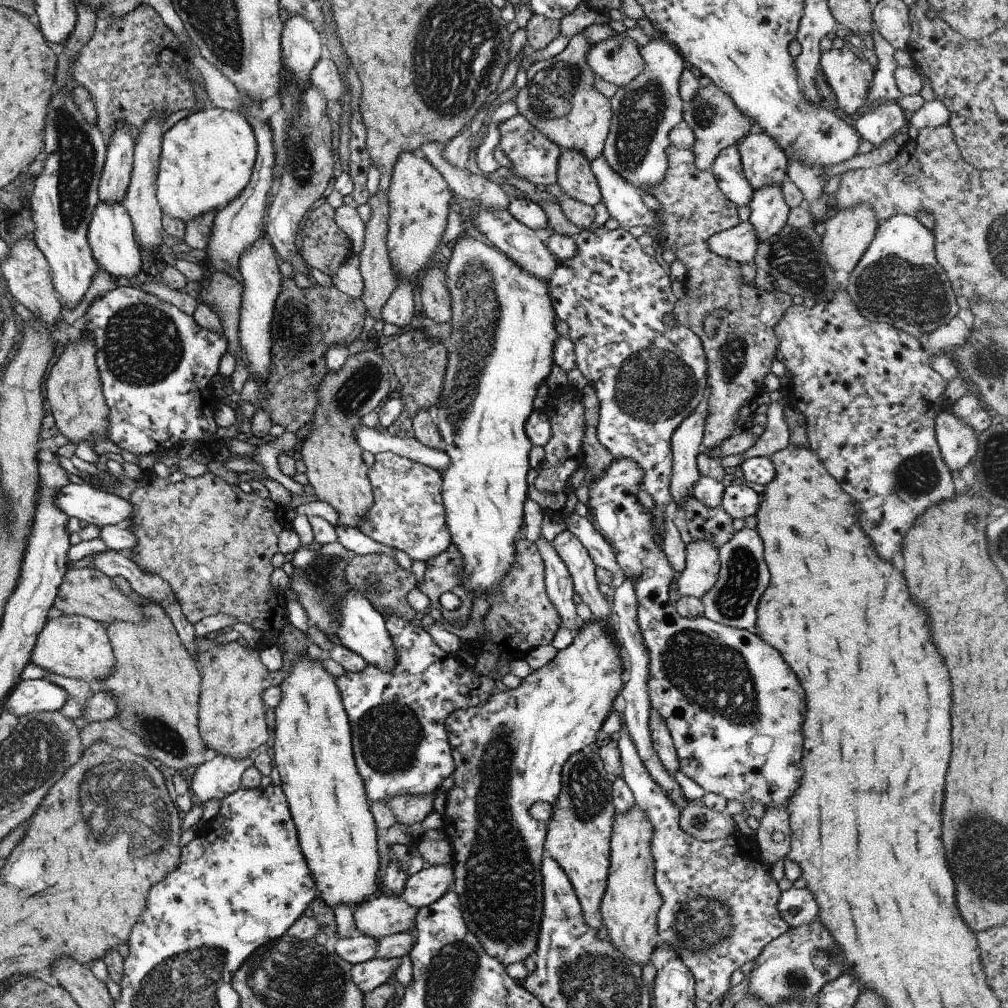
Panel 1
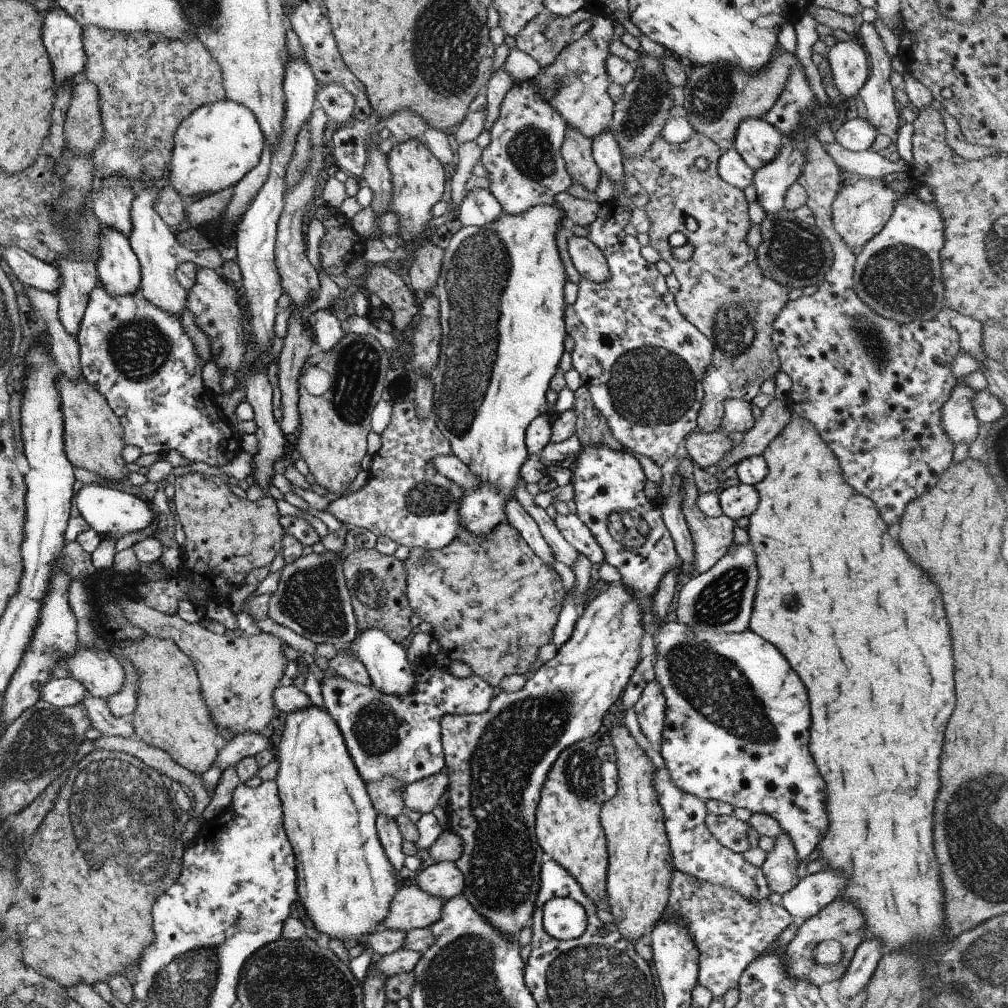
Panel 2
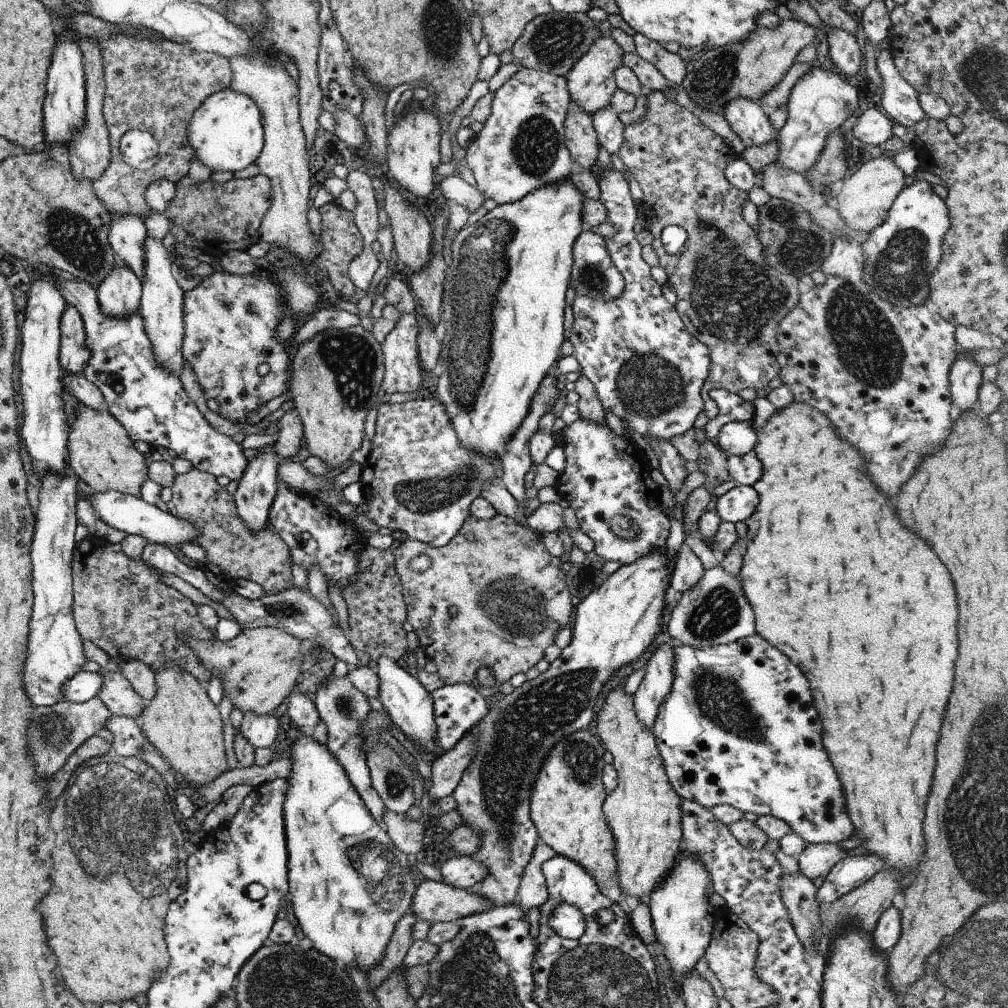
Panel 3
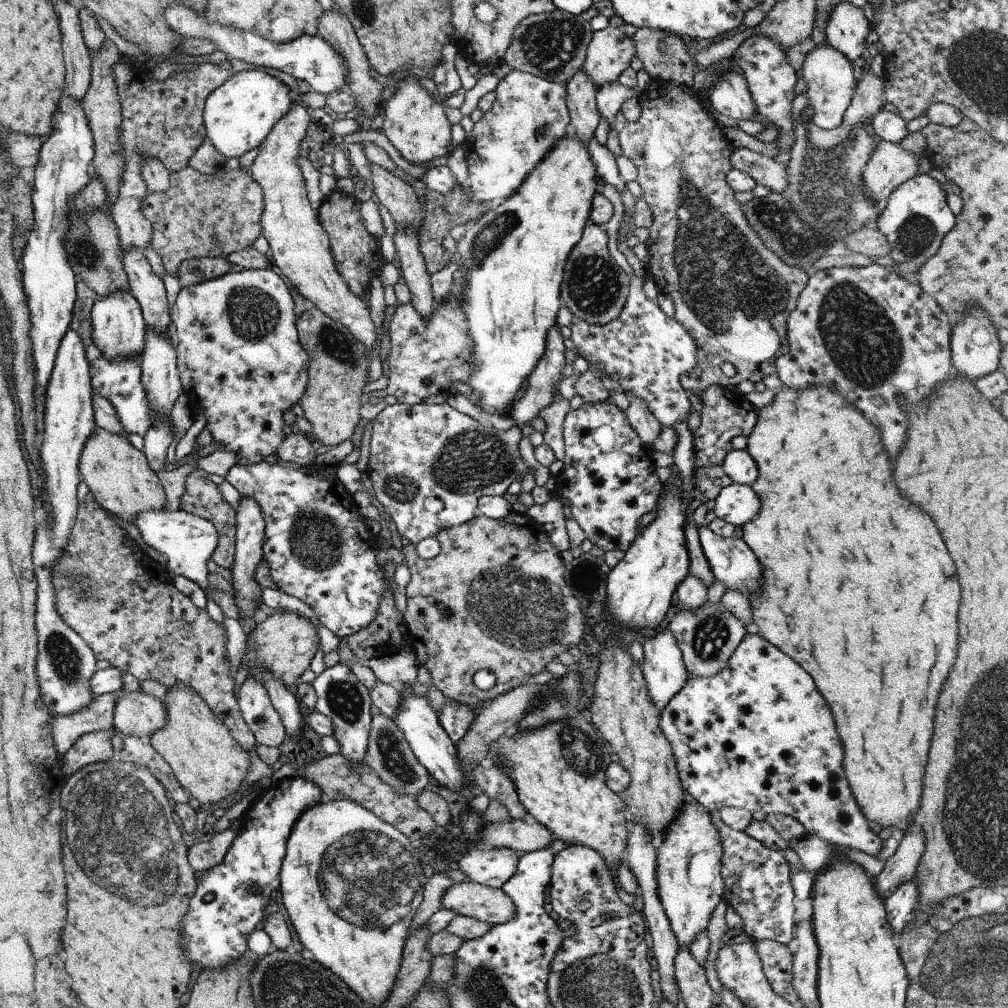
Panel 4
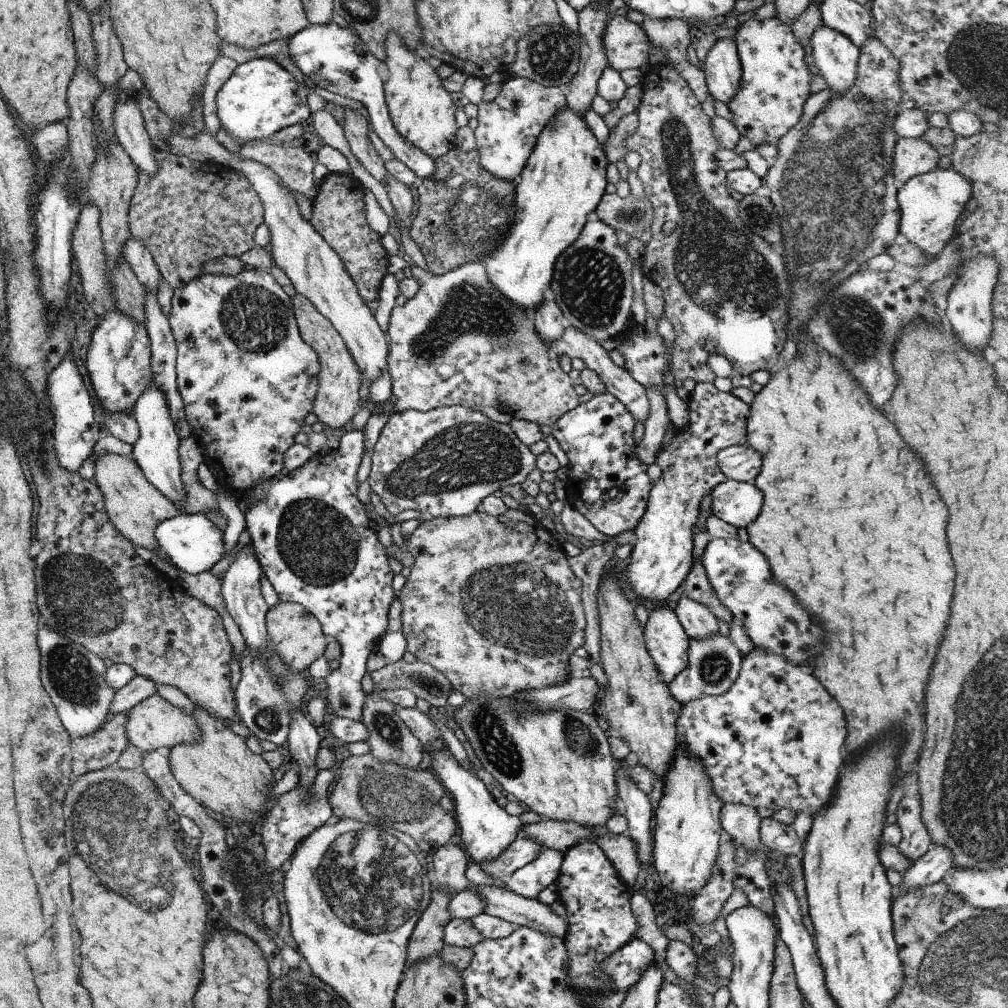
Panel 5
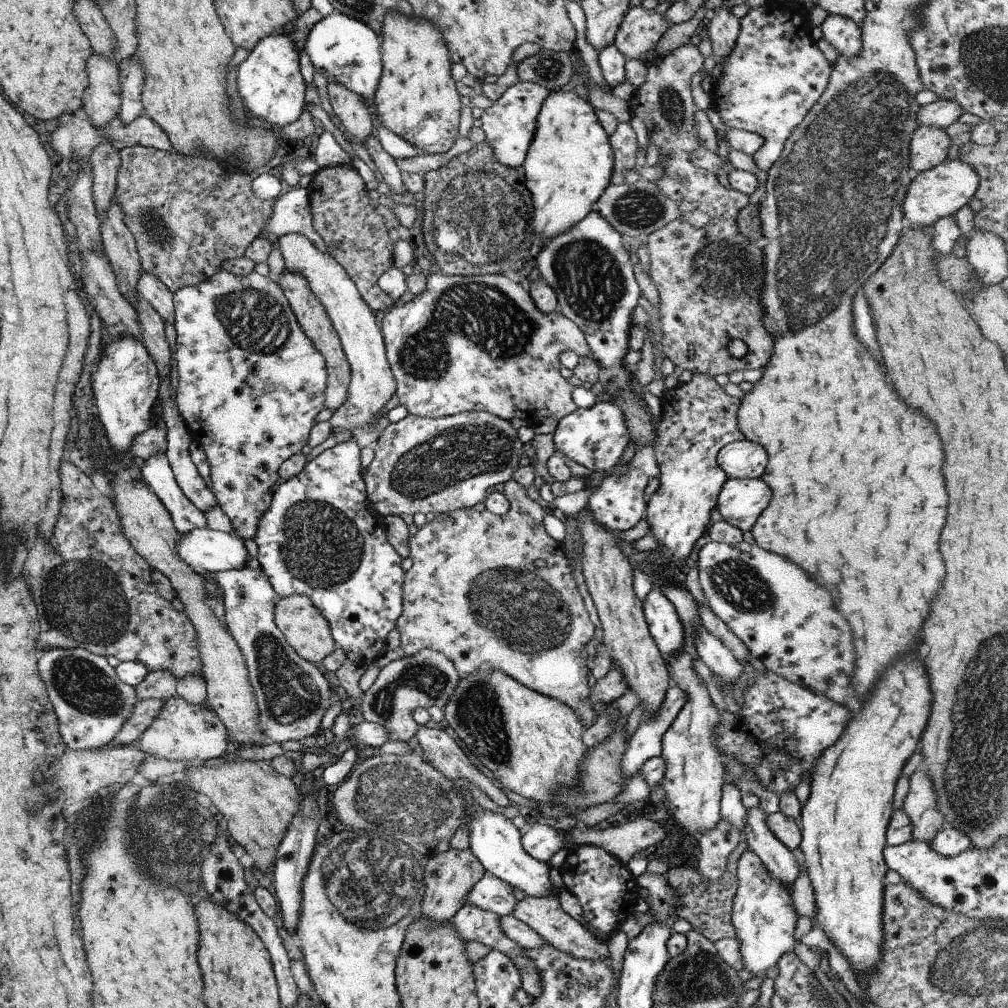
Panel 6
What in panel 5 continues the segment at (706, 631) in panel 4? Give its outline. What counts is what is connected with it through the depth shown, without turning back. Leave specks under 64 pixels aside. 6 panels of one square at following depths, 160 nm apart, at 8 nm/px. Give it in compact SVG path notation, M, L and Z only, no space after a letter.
M719 633L704 641L688 639L687 656L688 661L685 668L666 684L669 694L680 705L684 705L701 695L720 695L729 690L740 671L740 662L743 657L731 639L724 638Z

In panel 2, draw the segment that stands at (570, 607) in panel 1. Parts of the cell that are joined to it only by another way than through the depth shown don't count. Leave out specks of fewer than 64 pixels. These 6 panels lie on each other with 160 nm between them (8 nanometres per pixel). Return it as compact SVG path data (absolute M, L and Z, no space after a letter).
M509 497L504 504L504 518L527 543L527 546L546 564L552 567L551 549L543 540L535 521L521 508L521 505Z

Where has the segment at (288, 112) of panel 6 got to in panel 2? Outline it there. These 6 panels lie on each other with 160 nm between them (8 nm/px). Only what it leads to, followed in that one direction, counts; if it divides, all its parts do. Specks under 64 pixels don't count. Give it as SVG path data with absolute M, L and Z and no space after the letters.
M227 98L197 107L183 119L174 133L174 148L167 168L168 179L159 180L171 185L180 196L197 196L205 192L217 192L226 186L235 185L257 162L263 150L263 135L255 115L242 104Z

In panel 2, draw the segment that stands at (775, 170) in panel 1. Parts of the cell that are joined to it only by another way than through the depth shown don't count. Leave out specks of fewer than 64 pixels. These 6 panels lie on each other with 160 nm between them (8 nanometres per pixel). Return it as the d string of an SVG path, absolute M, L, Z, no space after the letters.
M763 116L744 118L735 129L732 147L754 172L777 156L783 136Z

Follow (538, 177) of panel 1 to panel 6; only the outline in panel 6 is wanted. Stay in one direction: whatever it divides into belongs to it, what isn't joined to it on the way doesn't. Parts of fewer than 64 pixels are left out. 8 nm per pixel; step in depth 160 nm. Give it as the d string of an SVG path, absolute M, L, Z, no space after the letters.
M520 82L509 86L497 100L479 117L480 129L485 136L485 142L493 152L493 158L507 168L521 169L529 144L533 141L537 126L537 114L551 91L537 84Z

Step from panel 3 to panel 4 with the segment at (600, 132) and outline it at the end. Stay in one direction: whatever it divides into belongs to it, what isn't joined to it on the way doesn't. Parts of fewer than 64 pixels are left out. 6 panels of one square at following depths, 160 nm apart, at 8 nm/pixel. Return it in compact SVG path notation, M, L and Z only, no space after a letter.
M644 69L635 73L636 85L630 89L623 86L619 81L613 81L601 85L595 93L596 109L599 116L606 118L611 129L617 130L618 126L615 123L614 116L620 110L620 106L627 98L641 96L641 92L650 81L650 76Z

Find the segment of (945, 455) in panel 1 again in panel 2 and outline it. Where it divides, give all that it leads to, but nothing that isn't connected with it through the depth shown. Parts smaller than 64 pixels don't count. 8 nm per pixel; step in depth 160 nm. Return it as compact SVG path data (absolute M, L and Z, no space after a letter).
M963 378L956 379L949 398L940 408L940 421L952 445L964 442L968 446L977 434L978 420L972 409L974 390L966 385Z

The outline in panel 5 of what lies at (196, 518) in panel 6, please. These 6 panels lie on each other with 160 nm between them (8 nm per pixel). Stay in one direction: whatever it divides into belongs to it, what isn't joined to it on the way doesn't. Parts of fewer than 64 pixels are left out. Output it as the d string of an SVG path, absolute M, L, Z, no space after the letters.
M151 382L135 401L131 415L137 423L140 434L137 442L132 446L132 459L151 486L154 486L169 502L179 505L184 500L184 488L178 461L179 442L160 387L156 387Z

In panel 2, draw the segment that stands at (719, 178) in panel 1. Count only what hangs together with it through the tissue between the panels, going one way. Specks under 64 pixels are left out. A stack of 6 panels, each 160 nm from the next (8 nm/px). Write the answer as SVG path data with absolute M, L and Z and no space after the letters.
M733 147L723 151L716 163L719 178L727 184L743 190L752 182L754 170L742 161L741 156Z

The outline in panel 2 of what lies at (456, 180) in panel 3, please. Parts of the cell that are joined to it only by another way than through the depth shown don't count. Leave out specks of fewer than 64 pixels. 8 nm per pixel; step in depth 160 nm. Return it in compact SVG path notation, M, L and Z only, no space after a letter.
M475 187L466 191L463 200L458 204L457 225L482 227L492 221L502 208L487 190Z

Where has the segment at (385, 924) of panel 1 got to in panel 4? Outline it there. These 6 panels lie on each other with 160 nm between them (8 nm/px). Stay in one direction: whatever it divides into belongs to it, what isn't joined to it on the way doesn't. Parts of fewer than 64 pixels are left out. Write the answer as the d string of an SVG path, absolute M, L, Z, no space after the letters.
M471 880L451 885L442 895L442 907L492 925L506 923L514 917L513 901L503 889Z

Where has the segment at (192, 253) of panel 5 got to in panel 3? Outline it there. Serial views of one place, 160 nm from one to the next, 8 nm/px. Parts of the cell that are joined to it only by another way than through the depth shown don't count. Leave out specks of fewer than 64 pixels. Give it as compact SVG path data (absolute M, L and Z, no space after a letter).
M261 173L244 179L233 177L220 183L207 179L195 184L185 175L174 187L173 198L161 215L171 220L168 232L173 235L175 244L199 248L219 258L229 249L246 250L251 243L260 238L258 226L271 204L270 184Z

